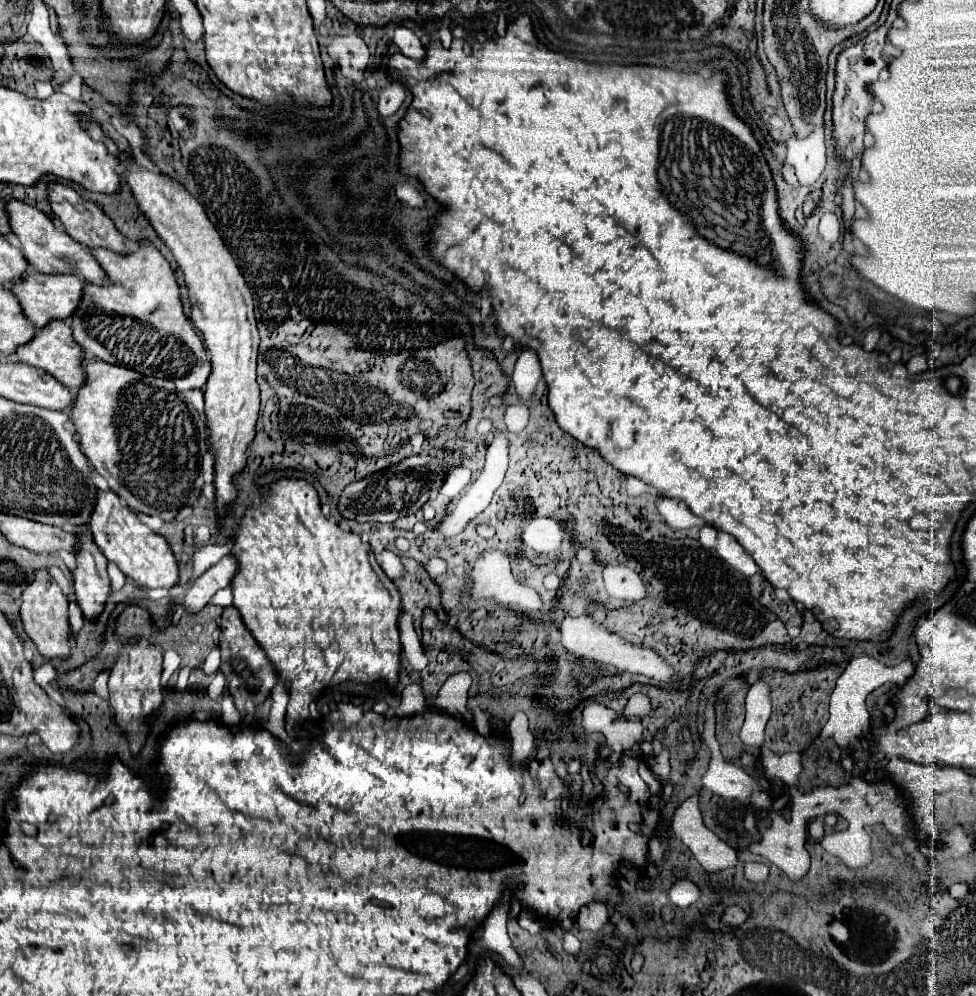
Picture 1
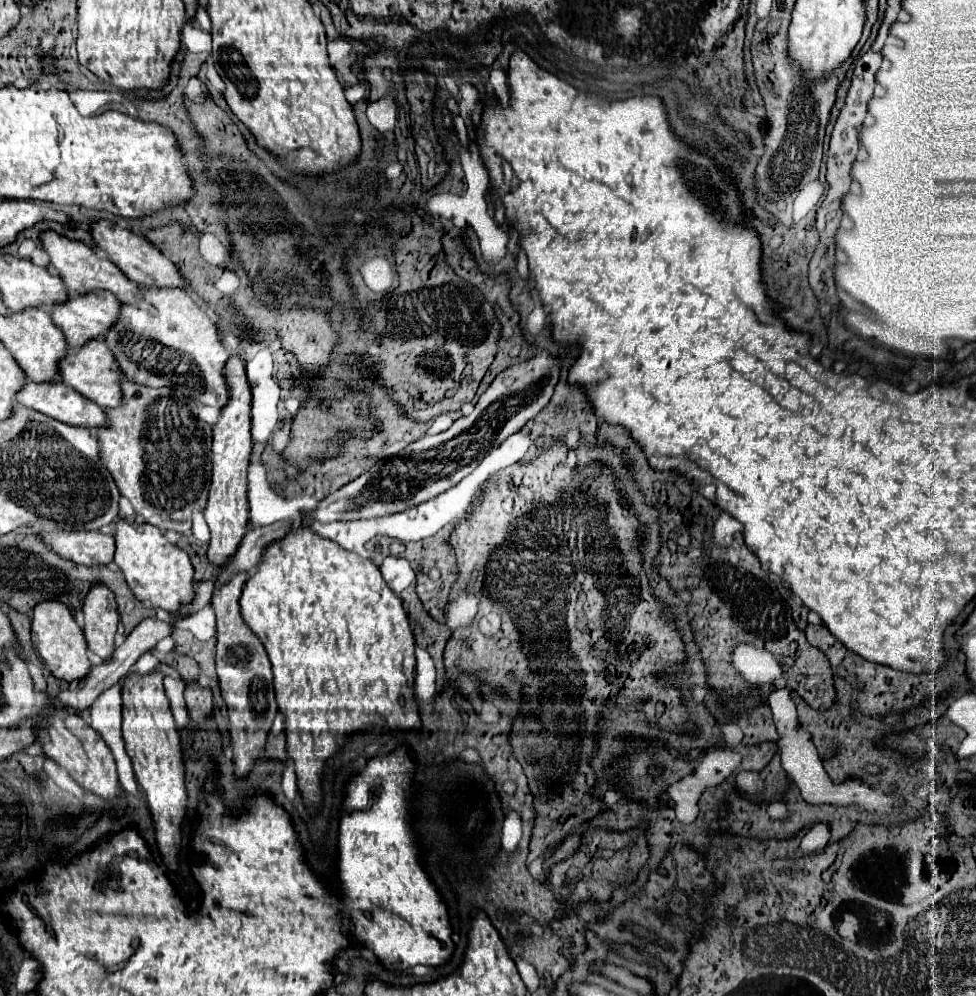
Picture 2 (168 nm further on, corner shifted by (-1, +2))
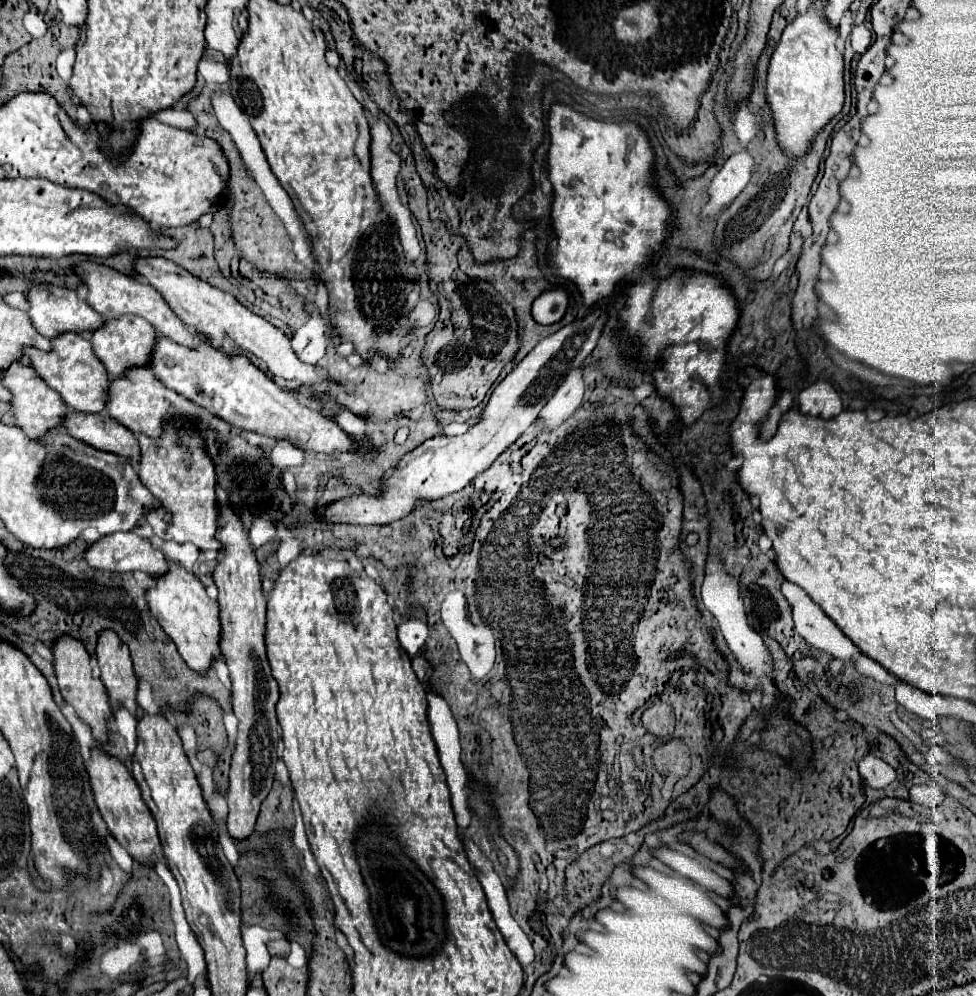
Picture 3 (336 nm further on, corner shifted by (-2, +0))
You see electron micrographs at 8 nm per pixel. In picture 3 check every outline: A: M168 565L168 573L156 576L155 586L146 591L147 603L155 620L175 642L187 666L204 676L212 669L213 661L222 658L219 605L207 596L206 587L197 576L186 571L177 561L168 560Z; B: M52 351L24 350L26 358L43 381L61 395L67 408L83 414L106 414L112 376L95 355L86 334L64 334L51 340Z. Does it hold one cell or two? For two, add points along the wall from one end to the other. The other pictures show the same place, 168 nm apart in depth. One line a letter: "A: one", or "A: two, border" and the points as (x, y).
A: one
B: one

